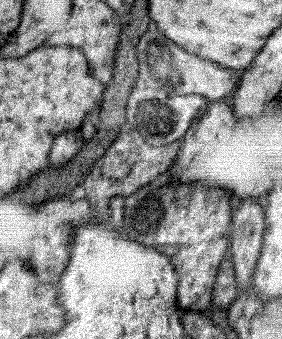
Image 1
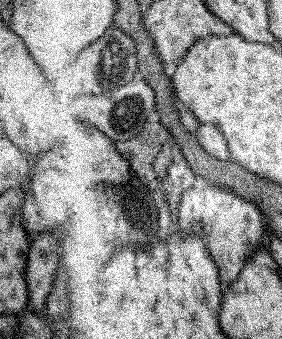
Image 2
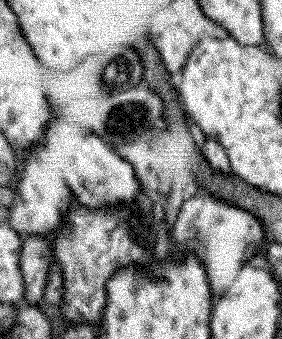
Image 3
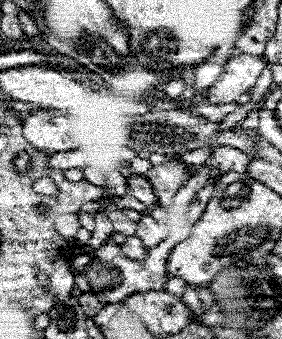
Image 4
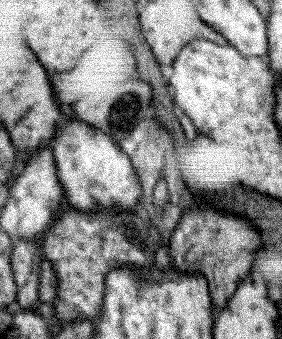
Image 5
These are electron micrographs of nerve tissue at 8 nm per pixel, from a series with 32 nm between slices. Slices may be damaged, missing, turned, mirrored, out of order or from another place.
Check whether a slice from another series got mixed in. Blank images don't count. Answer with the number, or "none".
4

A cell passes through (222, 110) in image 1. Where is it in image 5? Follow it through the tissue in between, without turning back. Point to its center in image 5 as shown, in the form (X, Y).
(97, 176)

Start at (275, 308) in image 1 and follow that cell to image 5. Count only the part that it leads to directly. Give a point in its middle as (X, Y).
(0, 321)

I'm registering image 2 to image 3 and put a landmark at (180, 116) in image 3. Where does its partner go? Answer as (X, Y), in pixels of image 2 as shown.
(170, 107)

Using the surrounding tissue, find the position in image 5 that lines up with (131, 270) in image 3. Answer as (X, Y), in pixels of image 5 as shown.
(130, 265)

